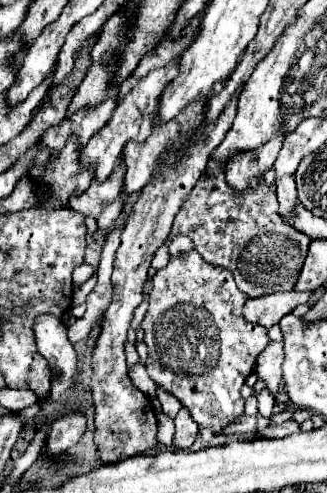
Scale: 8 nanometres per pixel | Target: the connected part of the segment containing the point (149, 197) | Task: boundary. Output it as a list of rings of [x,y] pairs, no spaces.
[[[244,83],[234,93],[232,101],[224,105],[222,115],[218,115],[216,121],[210,125],[198,125],[190,131],[188,141],[176,151],[176,155],[162,155],[162,171],[158,177],[154,177],[140,193],[138,201],[132,205],[132,211],[126,219],[126,227],[122,231],[122,243],[116,251],[114,259],[114,273],[112,273],[112,303],[104,311],[100,321],[100,335],[96,339],[96,345],[92,349],[92,399],[96,407],[96,433],[94,443],[98,447],[98,459],[102,465],[110,465],[122,459],[128,459],[132,455],[142,455],[148,449],[156,447],[156,415],[152,409],[152,403],[148,397],[138,391],[128,377],[126,367],[126,355],[124,355],[124,341],[126,331],[130,327],[134,309],[142,303],[142,289],[148,279],[150,261],[154,259],[154,253],[164,245],[164,241],[170,235],[170,225],[174,221],[174,215],[182,207],[182,201],[186,199],[186,193],[192,189],[194,181],[198,181],[200,171],[206,167],[210,153],[222,143],[222,137],[226,135],[228,127],[232,125],[232,119],[236,115],[238,107],[238,95],[244,89]]]

